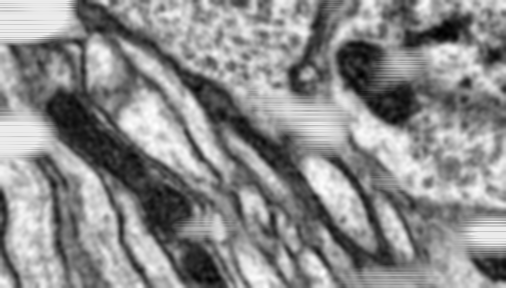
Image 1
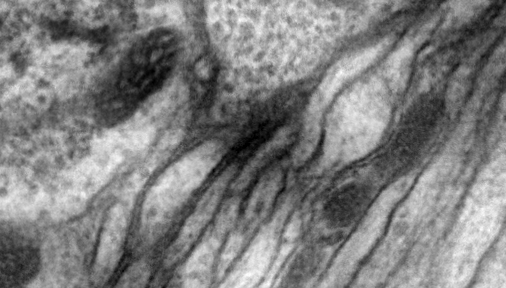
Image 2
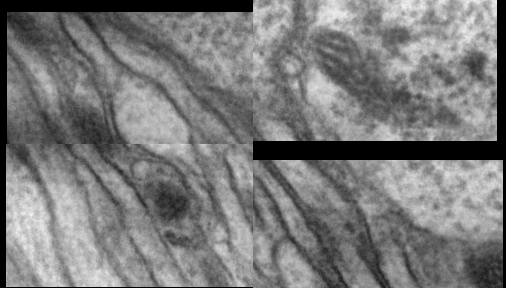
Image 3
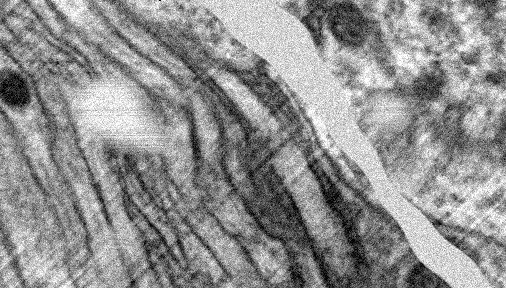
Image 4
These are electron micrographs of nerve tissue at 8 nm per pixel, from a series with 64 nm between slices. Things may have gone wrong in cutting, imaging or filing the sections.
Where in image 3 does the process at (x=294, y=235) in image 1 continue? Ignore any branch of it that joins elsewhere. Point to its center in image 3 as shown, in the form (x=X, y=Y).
(x=268, y=217)

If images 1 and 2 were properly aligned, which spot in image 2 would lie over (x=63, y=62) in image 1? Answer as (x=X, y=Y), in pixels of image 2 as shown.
(x=434, y=64)

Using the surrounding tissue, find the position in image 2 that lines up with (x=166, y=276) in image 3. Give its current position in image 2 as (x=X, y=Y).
(x=340, y=276)

